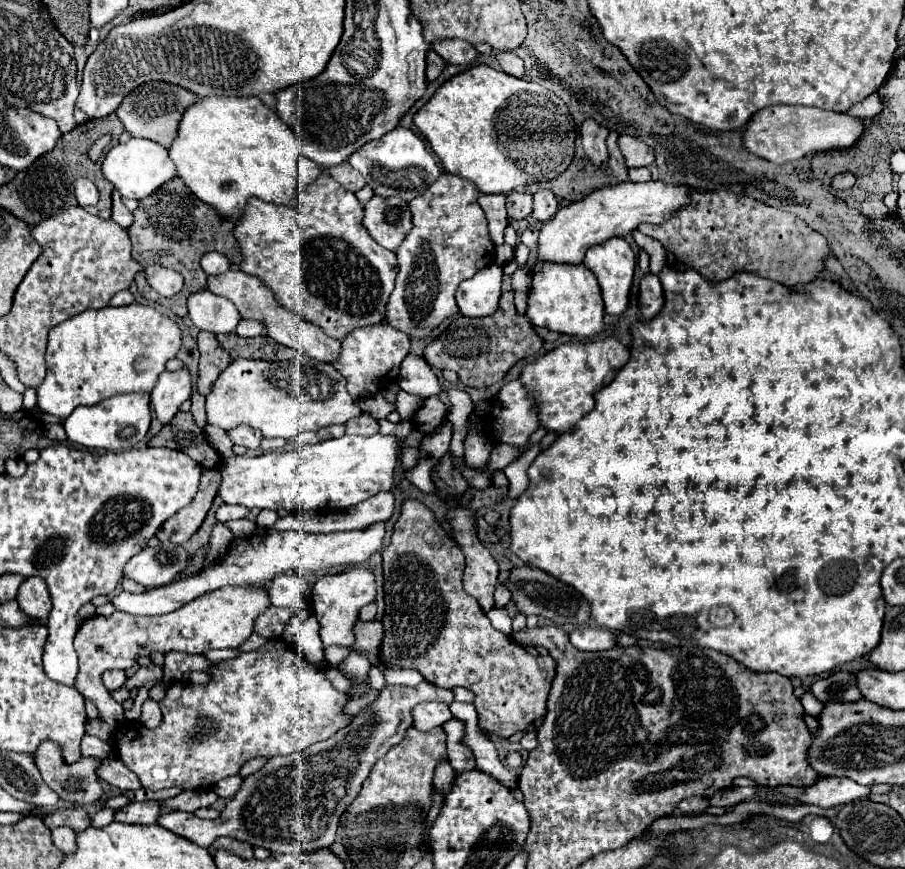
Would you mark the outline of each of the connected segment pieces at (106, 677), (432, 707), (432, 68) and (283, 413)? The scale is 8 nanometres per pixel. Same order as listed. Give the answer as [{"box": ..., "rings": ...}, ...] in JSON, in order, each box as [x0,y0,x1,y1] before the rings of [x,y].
[{"box":[102,671,126,691],"rings":[[[104,671],[102,681],[104,681],[104,687],[106,687],[106,689],[116,691],[116,689],[120,689],[122,683],[126,681],[126,673],[124,673],[124,671]]]},{"box":[412,701,452,731],"rings":[[[430,701],[430,703],[418,703],[412,711],[414,727],[420,731],[430,731],[438,725],[444,725],[448,719],[452,719],[452,713],[446,703],[440,701]]]},{"box":[426,51,444,81],"rings":[[[428,51],[428,57],[426,57],[426,77],[428,77],[428,81],[434,81],[440,73],[442,73],[442,69],[444,69],[444,61],[442,61],[442,57],[438,55],[438,53],[434,53],[434,51]]]},{"box":[206,357,362,437],"rings":[[[304,357],[304,383],[302,383],[302,363],[292,361],[250,361],[234,359],[222,375],[214,381],[212,391],[206,395],[206,417],[210,425],[216,425],[224,431],[232,431],[238,425],[250,425],[262,431],[264,437],[296,437],[304,431],[318,431],[334,423],[346,423],[352,417],[358,417],[362,409],[352,401],[346,391],[344,377],[330,365],[318,363],[316,359]]]}]

